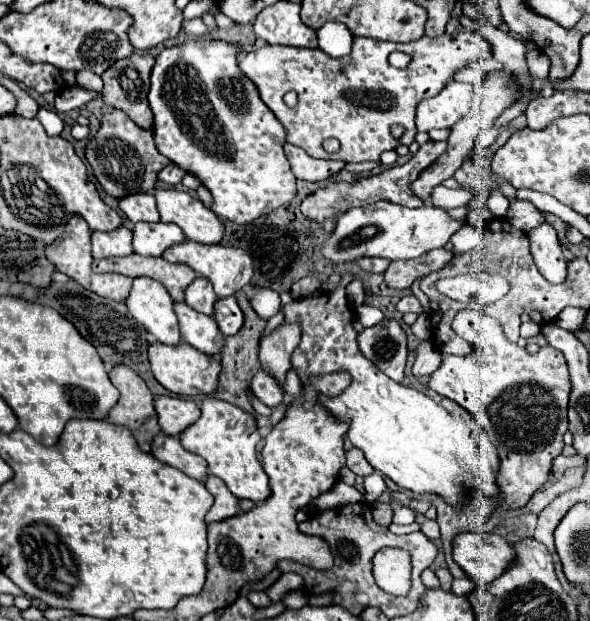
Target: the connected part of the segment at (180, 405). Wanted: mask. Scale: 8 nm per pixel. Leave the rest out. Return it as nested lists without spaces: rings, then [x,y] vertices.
[[[160,395],[156,397],[154,407],[158,413],[162,433],[168,435],[180,435],[188,425],[192,425],[200,417],[200,409],[192,399]]]

